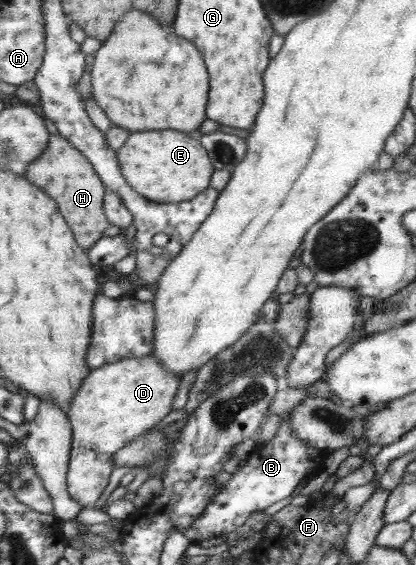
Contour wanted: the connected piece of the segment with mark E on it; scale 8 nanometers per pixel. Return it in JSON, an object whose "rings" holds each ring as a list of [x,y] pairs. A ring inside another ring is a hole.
{"rings":[[[173,129],[134,132],[116,155],[128,185],[154,202],[180,203],[196,197],[209,188],[215,171],[200,138]]]}

